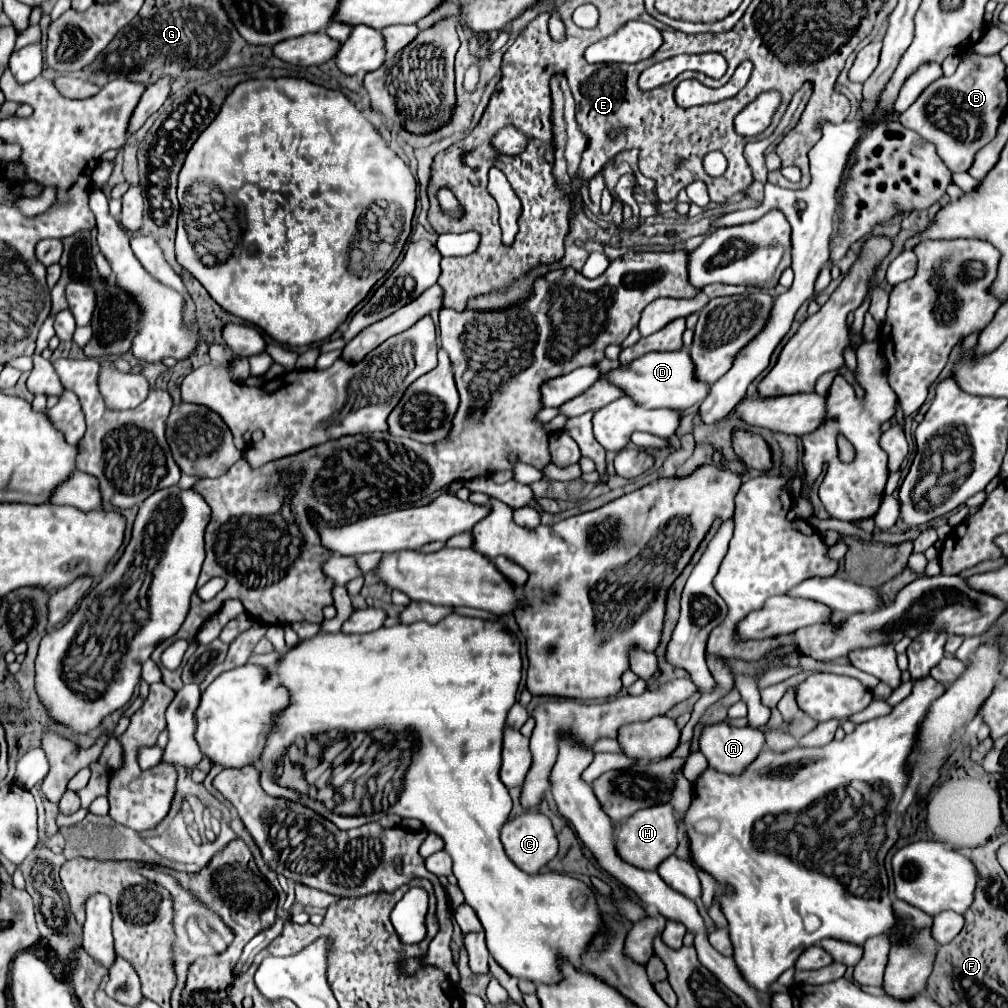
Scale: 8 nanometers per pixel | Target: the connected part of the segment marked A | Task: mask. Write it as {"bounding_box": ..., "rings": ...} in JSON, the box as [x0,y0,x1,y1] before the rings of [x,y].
{"bounding_box":[699,724,765,774],"rings":[[[709,724],[699,736],[699,748],[709,766],[725,774],[741,774],[763,750],[765,736],[753,728]]]}

